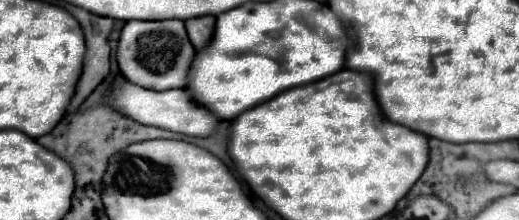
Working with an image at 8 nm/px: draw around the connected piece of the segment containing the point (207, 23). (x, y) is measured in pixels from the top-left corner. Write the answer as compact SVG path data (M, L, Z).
M191 18L191 20L187 20L187 32L189 32L191 44L195 46L195 50L201 50L203 46L207 46L211 42L213 30L215 30L215 18Z

